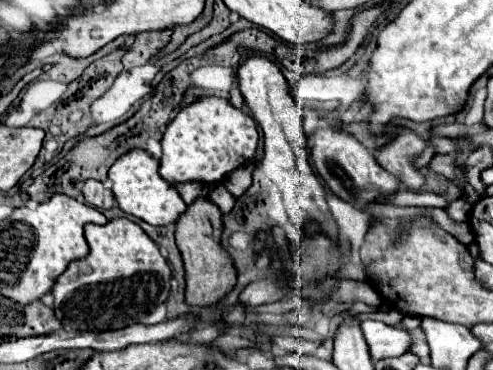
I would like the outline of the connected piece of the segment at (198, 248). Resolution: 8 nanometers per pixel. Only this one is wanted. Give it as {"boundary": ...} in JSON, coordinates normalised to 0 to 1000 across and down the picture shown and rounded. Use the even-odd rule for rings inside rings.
{"boundary":[[[400,532],[387,554],[379,554],[379,570],[367,576],[355,608],[359,608],[355,619],[359,668],[371,689],[375,732],[379,732],[379,797],[375,797],[379,819],[383,824],[440,819],[477,770],[477,727],[469,695],[444,657],[448,619],[452,619],[444,559],[420,532]]]}

